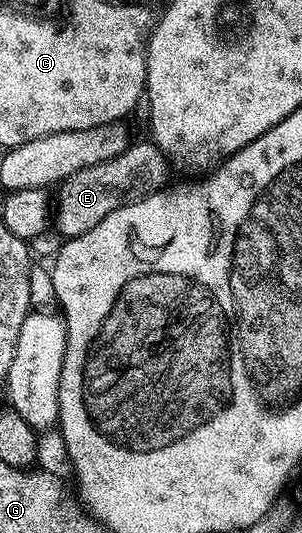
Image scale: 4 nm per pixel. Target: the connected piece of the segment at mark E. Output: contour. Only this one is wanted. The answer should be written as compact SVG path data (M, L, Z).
M129 143L128 149L118 158L110 158L106 162L98 162L98 166L86 166L86 170L78 170L78 174L70 174L70 178L58 185L54 192L54 228L61 232L61 237L71 238L92 232L106 214L118 210L127 204L146 198L151 192L158 192L169 183L169 162L155 143Z

